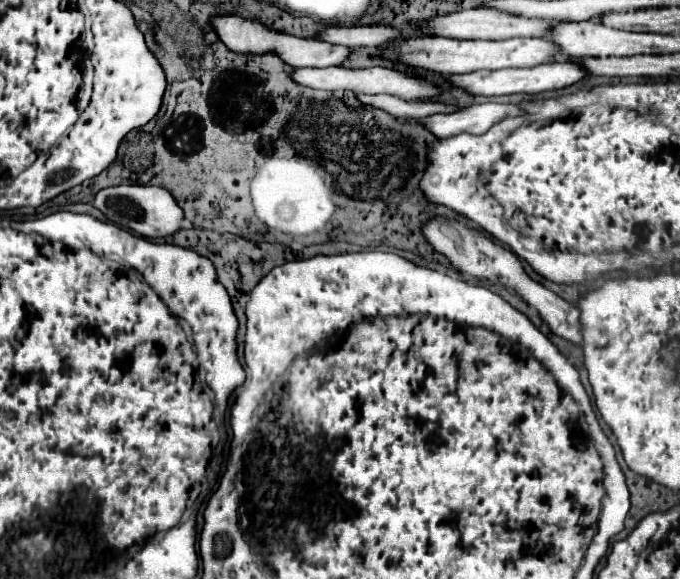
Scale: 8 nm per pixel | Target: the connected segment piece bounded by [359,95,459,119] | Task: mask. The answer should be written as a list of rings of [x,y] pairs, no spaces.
[[[359,95],[359,99],[361,99],[361,103],[381,107],[387,113],[391,113],[393,117],[399,117],[399,119],[425,119],[433,113],[455,113],[455,111],[459,111],[457,105],[445,105],[445,103],[433,103],[433,101],[409,103],[409,101],[403,101],[399,97],[387,97],[387,95],[375,95],[375,97]]]

